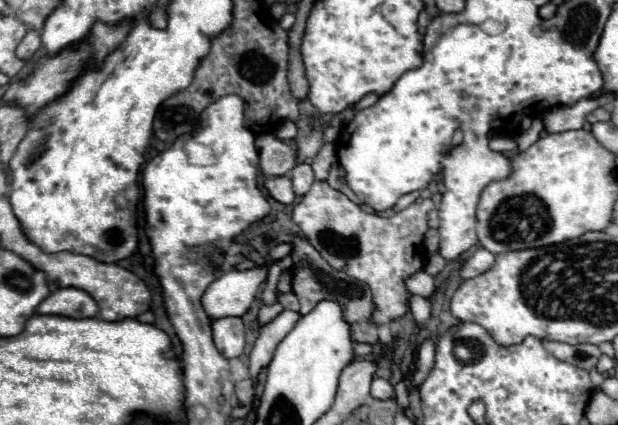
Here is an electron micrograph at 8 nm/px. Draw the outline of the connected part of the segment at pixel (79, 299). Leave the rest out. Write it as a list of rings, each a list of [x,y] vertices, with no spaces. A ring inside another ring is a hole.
[[[59,288],[37,308],[39,314],[61,314],[73,318],[93,318],[99,308],[95,300],[79,288]]]

